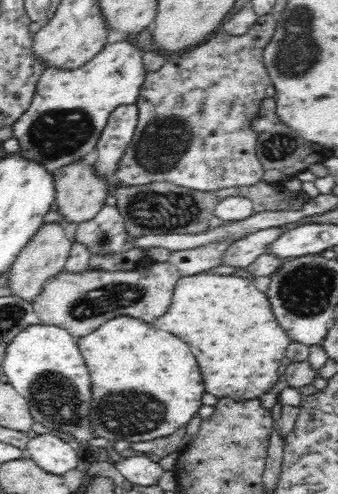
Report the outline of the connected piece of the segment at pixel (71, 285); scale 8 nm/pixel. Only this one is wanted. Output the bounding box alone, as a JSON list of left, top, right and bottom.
[31,262,181,338]

